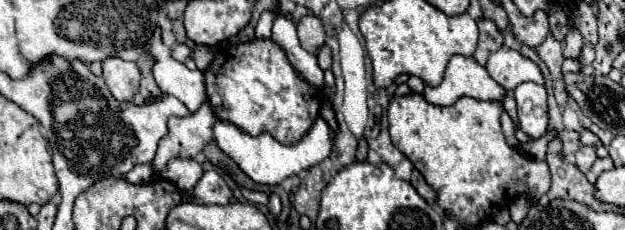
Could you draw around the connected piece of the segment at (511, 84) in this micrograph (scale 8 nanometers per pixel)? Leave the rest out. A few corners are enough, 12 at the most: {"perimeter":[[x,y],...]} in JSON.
{"perimeter":[[513,49],[491,53],[485,67],[507,91],[543,83],[539,67]]}

